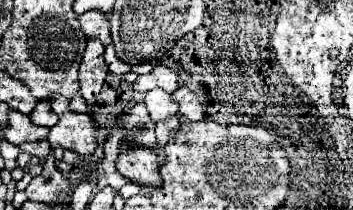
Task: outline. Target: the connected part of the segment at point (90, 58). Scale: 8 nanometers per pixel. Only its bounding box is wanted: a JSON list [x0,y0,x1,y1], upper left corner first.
[80,39,108,105]

